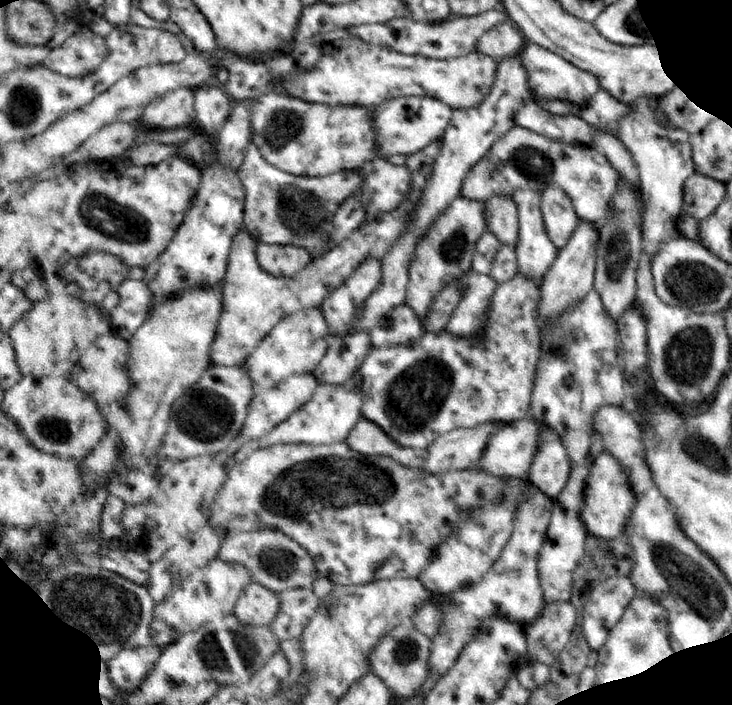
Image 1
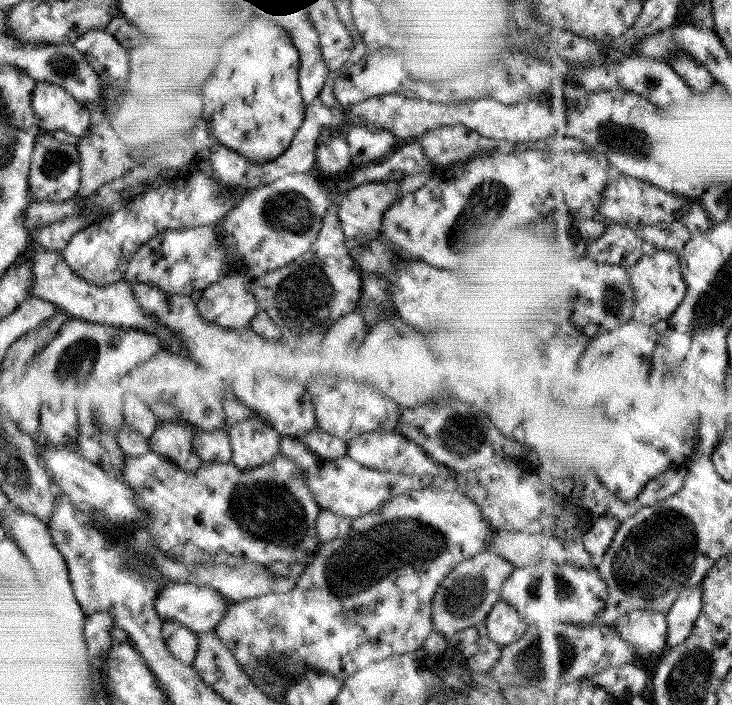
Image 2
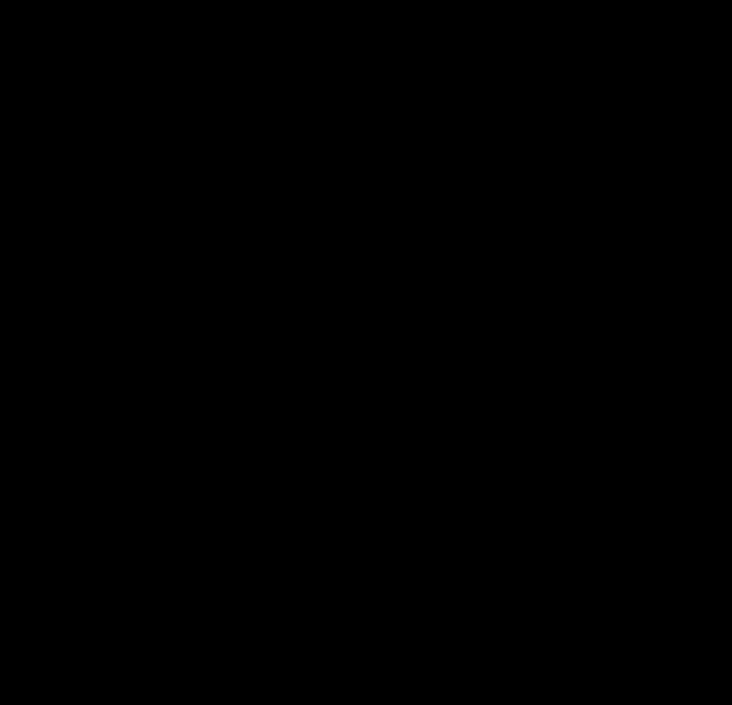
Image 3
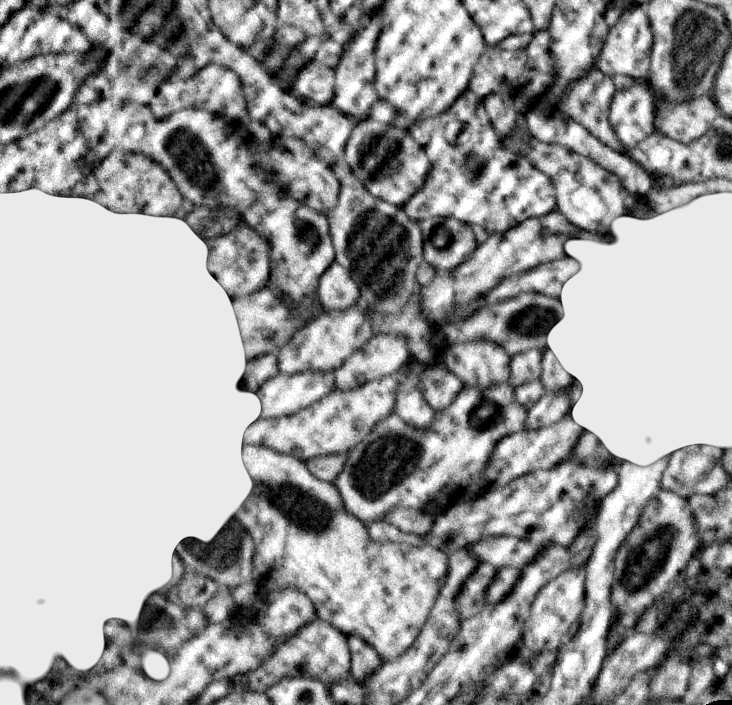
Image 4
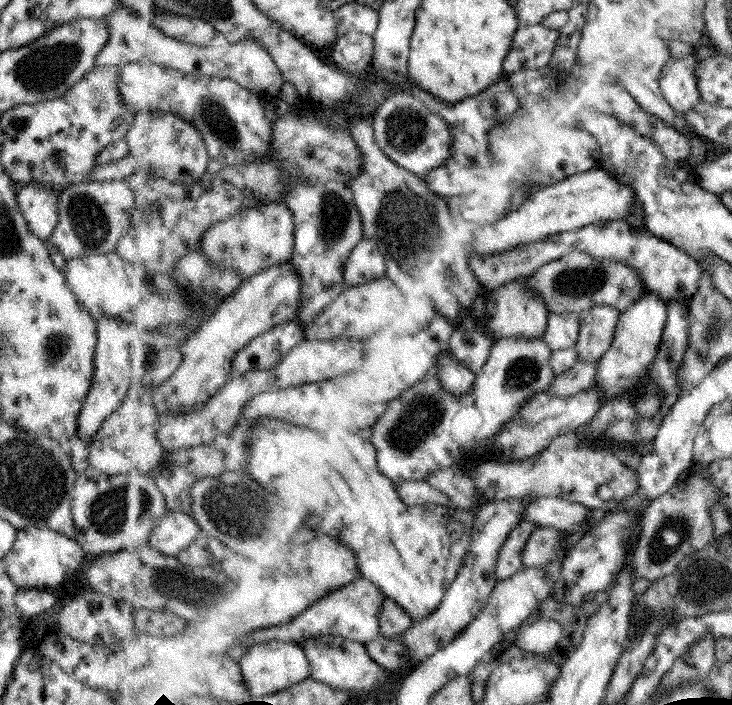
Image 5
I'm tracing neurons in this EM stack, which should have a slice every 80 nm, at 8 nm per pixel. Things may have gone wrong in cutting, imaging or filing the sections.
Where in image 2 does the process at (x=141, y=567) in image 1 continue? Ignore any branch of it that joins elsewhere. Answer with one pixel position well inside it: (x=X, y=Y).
(x=602, y=531)

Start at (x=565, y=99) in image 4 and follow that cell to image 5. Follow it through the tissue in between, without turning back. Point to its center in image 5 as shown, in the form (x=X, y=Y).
(x=642, y=79)

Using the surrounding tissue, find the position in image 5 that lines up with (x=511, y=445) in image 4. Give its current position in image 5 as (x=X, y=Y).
(x=543, y=404)

